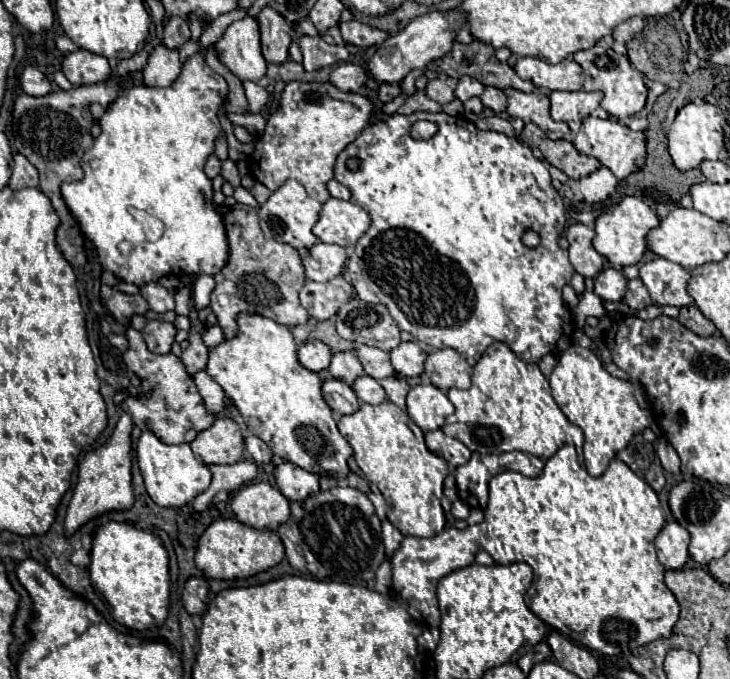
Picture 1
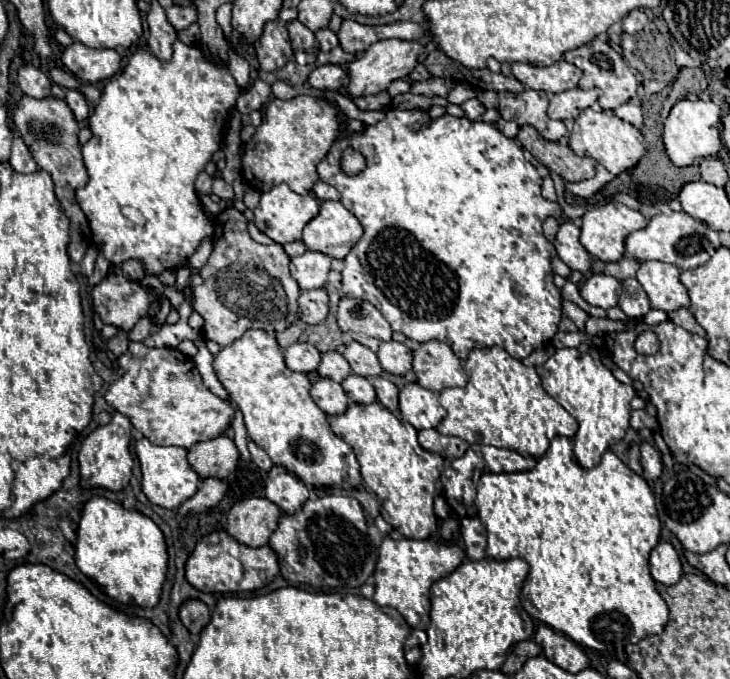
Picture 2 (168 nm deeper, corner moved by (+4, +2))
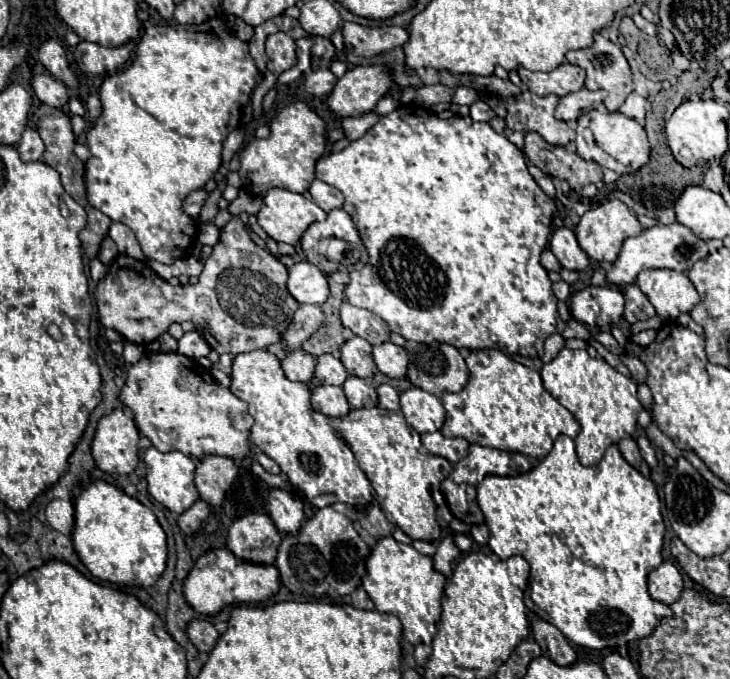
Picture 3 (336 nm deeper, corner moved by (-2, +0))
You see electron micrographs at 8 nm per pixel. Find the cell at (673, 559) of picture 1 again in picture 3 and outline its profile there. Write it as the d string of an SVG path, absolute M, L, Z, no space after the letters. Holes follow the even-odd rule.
M664 561L656 571L648 577L648 591L654 599L664 603L674 603L682 593L684 581L680 575L680 569L672 561Z

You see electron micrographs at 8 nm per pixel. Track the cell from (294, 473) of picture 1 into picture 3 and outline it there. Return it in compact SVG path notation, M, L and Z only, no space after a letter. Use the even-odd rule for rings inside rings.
M272 489L272 497L268 501L268 515L274 519L280 531L296 535L300 523L304 523L306 519L304 501L288 489Z

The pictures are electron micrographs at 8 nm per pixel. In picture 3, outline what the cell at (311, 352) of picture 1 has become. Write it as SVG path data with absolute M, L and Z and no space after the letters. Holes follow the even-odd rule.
M298 347L282 361L282 369L290 381L304 381L306 383L316 371L316 357L310 355L308 351L304 351L302 347Z

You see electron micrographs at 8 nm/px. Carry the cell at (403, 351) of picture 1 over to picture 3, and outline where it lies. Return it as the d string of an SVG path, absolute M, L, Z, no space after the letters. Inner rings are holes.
M380 343L372 351L376 367L388 375L388 377L406 377L408 371L408 353L404 347L394 345L394 343Z

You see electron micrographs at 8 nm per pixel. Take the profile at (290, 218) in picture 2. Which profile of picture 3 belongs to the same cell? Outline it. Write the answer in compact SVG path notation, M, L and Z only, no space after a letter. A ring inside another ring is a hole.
M270 189L258 211L258 225L276 241L298 245L310 223L324 221L326 213L308 197L288 189Z

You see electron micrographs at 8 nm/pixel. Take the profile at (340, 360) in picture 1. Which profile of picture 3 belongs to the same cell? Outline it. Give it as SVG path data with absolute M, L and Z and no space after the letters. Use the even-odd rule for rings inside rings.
M320 355L318 365L316 365L316 377L322 383L342 385L346 381L346 377L348 377L348 371L342 365L342 361L336 359L334 355Z

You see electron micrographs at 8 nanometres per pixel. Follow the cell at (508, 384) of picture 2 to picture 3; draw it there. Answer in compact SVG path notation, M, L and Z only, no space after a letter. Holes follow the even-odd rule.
M498 349L466 353L466 365L470 371L468 385L460 393L446 391L442 395L446 421L440 431L444 437L464 437L468 443L544 459L554 437L578 435L578 421L544 389L538 371L516 363Z

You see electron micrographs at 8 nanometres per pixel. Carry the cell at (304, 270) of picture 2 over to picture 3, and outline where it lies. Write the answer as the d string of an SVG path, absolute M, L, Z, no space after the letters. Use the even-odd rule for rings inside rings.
M304 259L290 267L288 291L294 295L298 303L322 305L330 295L328 277L324 271L320 271L316 265Z

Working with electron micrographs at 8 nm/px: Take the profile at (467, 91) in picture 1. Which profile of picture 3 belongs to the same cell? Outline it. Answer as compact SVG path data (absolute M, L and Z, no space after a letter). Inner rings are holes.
M458 87L456 95L454 95L454 103L458 105L472 105L474 101L478 101L478 93L470 87Z

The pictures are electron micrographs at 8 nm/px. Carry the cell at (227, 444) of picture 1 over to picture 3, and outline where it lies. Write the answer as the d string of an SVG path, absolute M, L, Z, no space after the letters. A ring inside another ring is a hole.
M206 455L196 467L196 489L206 503L218 507L236 475L238 467L232 457Z

